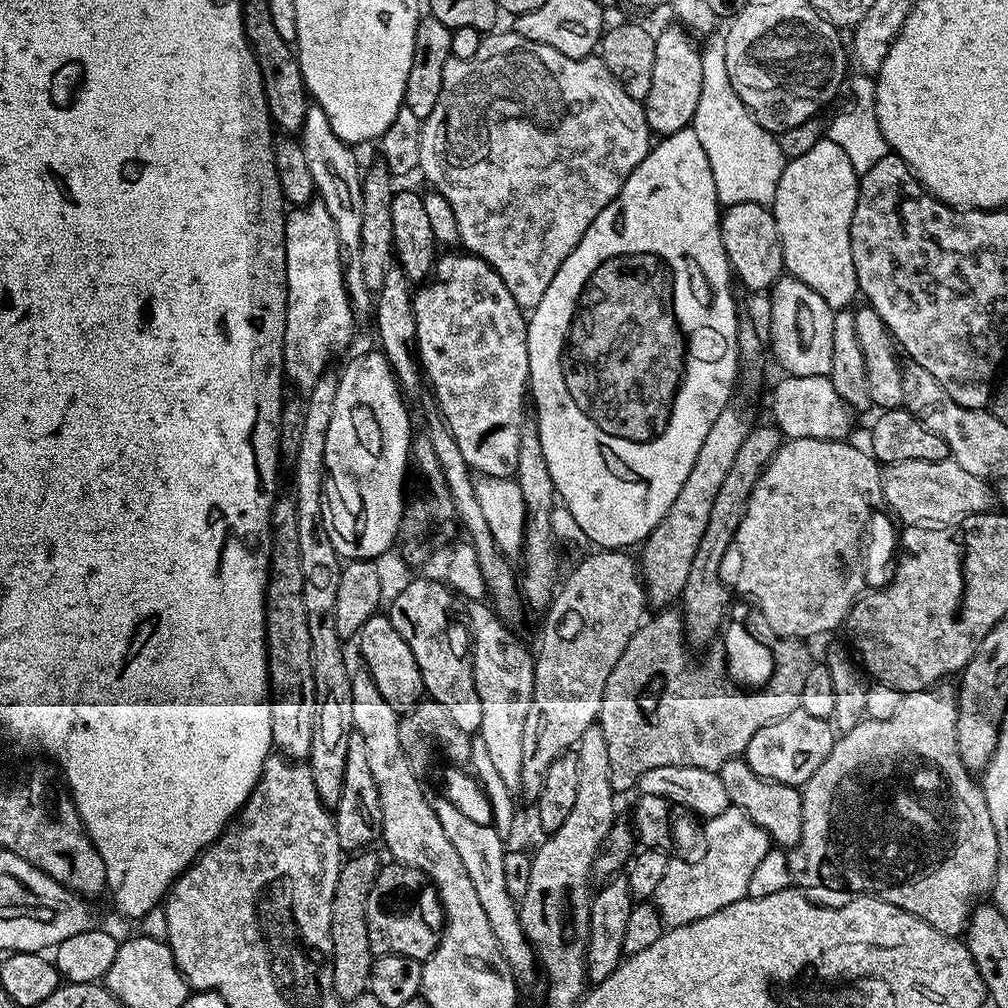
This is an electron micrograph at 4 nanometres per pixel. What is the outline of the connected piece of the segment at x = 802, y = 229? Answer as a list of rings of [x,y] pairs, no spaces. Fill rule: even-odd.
[[[825,138],[815,143],[813,149],[806,150],[801,157],[787,161],[772,205],[779,241],[782,243],[785,271],[821,294],[836,312],[851,307],[854,298],[857,299],[859,295],[850,247],[850,224],[853,222],[854,207],[857,206],[859,177],[843,149]]]

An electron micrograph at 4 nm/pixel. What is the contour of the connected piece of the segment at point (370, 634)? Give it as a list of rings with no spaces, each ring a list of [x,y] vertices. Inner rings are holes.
[[[387,615],[371,616],[366,626],[362,626],[358,643],[360,643],[360,656],[364,659],[363,667],[374,678],[378,694],[382,694],[382,698],[386,698],[386,702],[390,702],[390,706],[395,708],[397,713],[403,714],[420,703],[425,695],[420,667],[410,646],[406,646],[406,638],[402,638],[402,634],[394,630]]]

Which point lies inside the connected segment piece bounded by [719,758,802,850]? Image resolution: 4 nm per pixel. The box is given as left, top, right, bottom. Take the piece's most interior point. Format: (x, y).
(777, 808)

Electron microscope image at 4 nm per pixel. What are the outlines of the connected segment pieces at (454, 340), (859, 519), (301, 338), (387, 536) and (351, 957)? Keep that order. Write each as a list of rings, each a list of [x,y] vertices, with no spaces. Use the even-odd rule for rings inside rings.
[[[452,250],[449,256],[441,255],[437,259],[434,269],[434,278],[429,279],[423,286],[415,289],[412,298],[412,309],[416,315],[416,347],[415,355],[418,357],[418,364],[422,369],[422,376],[425,381],[432,383],[432,392],[436,395],[435,407],[444,418],[450,434],[458,438],[458,450],[462,450],[462,458],[466,458],[468,467],[473,473],[480,476],[506,476],[515,477],[518,466],[518,438],[522,434],[522,422],[526,419],[524,412],[524,400],[529,399],[530,385],[528,382],[528,321],[525,313],[514,302],[514,294],[506,290],[502,278],[482,258],[471,254],[465,254],[460,250]]]
[[[818,438],[785,439],[774,454],[774,458],[764,467],[764,473],[758,478],[754,490],[748,499],[742,522],[738,522],[738,530],[734,534],[734,542],[730,542],[730,550],[726,550],[726,558],[722,558],[722,582],[740,598],[747,598],[758,609],[763,623],[771,628],[780,638],[809,638],[819,632],[832,632],[848,619],[848,611],[855,606],[865,591],[865,561],[860,561],[862,541],[865,539],[868,523],[872,513],[884,504],[884,482],[882,468],[875,456],[855,448],[848,440],[819,440]]]
[[[313,198],[307,204],[301,204],[293,207],[291,211],[284,217],[284,249],[286,250],[286,330],[284,331],[284,375],[287,383],[293,384],[296,388],[309,390],[314,386],[314,382],[318,382],[318,378],[322,378],[324,372],[329,371],[332,359],[339,352],[344,352],[348,348],[348,343],[352,340],[352,335],[356,332],[356,323],[358,317],[352,311],[352,299],[348,297],[348,287],[344,281],[344,249],[340,247],[340,239],[338,238],[338,230],[334,230],[334,218],[330,218],[326,206],[319,198]]]
[[[373,350],[373,352],[366,353],[365,356],[354,357],[345,366],[344,370],[341,370],[339,377],[338,395],[334,400],[333,417],[330,418],[329,429],[326,432],[326,449],[323,454],[326,518],[331,534],[331,542],[333,542],[336,552],[343,559],[376,560],[378,556],[391,548],[395,538],[397,541],[403,525],[403,515],[406,511],[406,503],[404,504],[404,482],[408,468],[410,470],[411,442],[414,438],[414,431],[412,432],[410,414],[406,408],[406,404],[400,400],[402,399],[402,393],[397,385],[396,377],[392,374],[392,367],[389,366],[388,361],[384,359],[379,351]]]
[[[365,850],[349,855],[341,863],[338,874],[338,886],[334,890],[332,917],[330,918],[330,938],[332,939],[332,965],[334,966],[334,990],[341,1002],[347,1002],[365,995],[368,992],[368,979],[372,969],[374,953],[370,946],[370,930],[366,930],[366,902],[370,894],[370,886],[374,886],[374,878],[380,872],[382,860],[375,856],[375,851]]]

